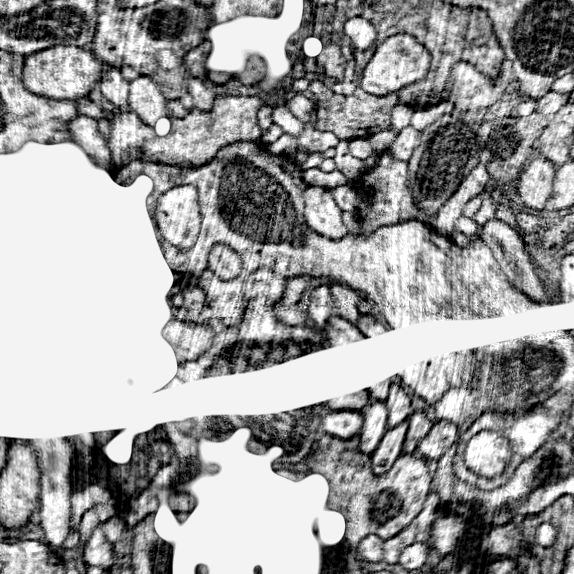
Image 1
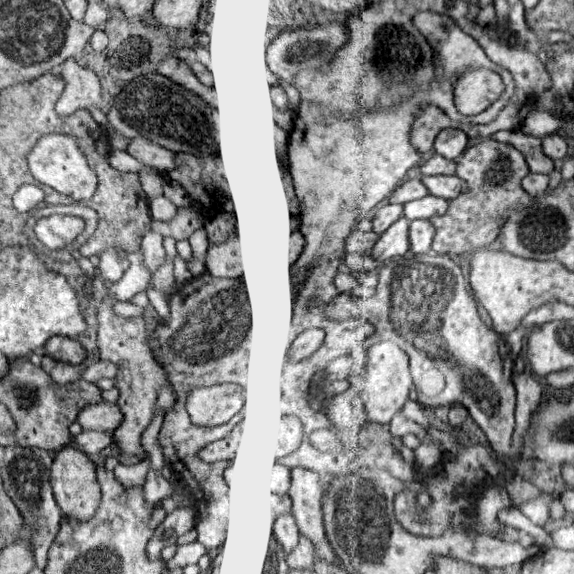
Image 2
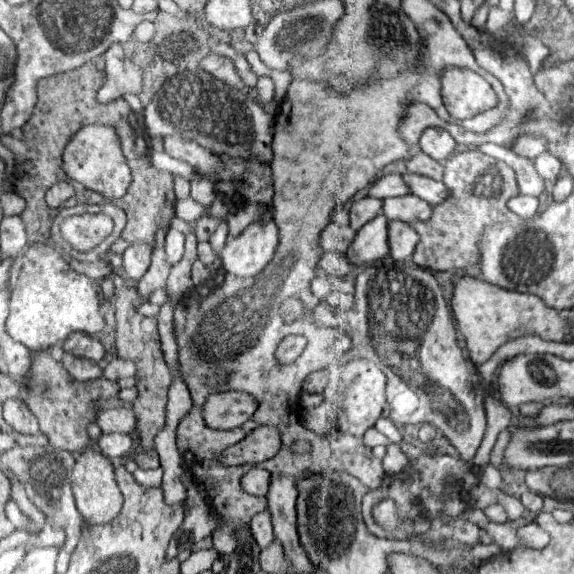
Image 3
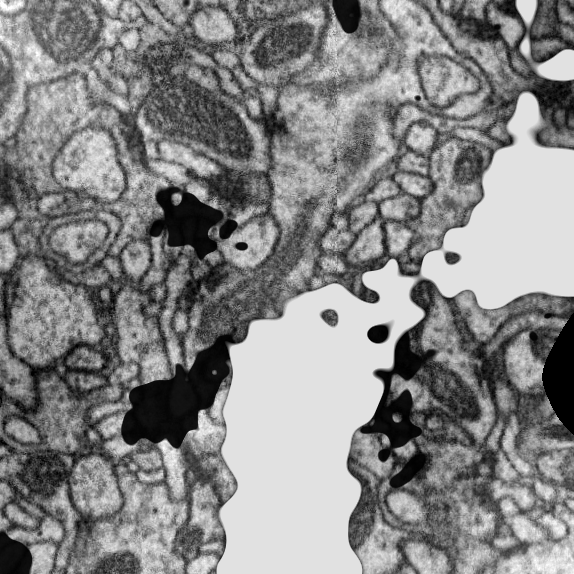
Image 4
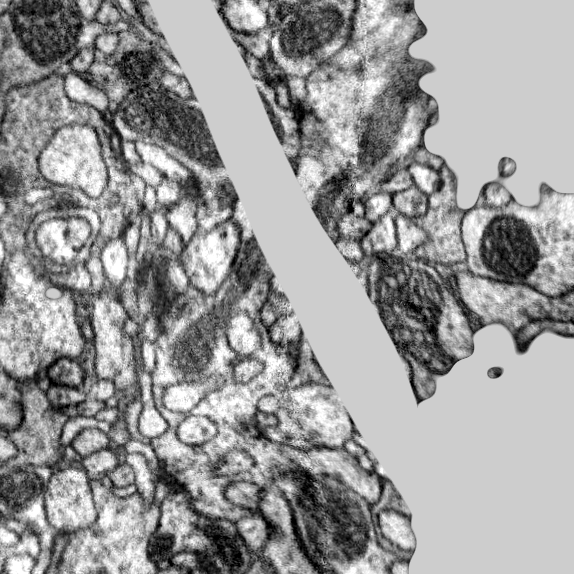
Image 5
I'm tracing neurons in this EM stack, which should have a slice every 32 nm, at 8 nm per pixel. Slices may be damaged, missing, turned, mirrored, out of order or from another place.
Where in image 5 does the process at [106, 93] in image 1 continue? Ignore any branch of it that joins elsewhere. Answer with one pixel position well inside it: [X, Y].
[98, 463]

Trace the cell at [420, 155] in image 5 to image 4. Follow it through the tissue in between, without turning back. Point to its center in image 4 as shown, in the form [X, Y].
[419, 165]

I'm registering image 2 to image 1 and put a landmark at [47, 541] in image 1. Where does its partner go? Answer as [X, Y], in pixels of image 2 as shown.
[519, 562]

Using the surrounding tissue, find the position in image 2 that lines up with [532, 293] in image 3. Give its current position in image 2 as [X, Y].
[552, 261]

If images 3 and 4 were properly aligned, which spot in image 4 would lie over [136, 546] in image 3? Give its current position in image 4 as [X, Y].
[138, 545]

